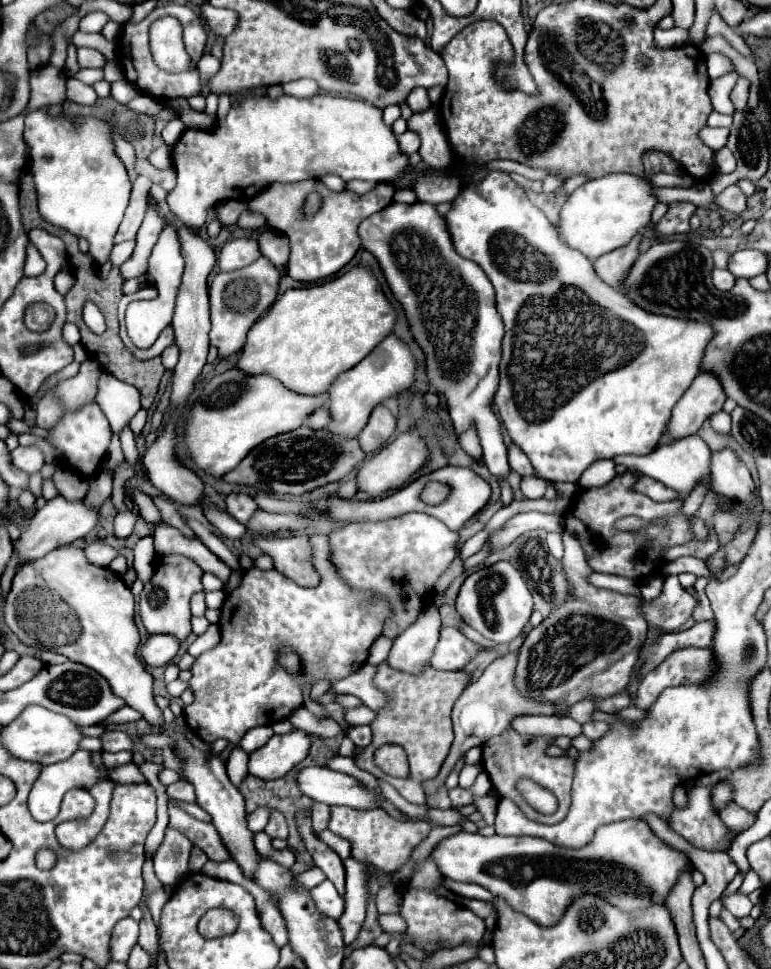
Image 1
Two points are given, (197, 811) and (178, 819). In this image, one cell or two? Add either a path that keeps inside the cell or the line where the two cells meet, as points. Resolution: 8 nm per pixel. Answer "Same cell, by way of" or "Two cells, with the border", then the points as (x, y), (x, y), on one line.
Two cells, with the border (168, 802), (173, 802), (173, 804), (179, 806), (198, 820), (212, 823)

